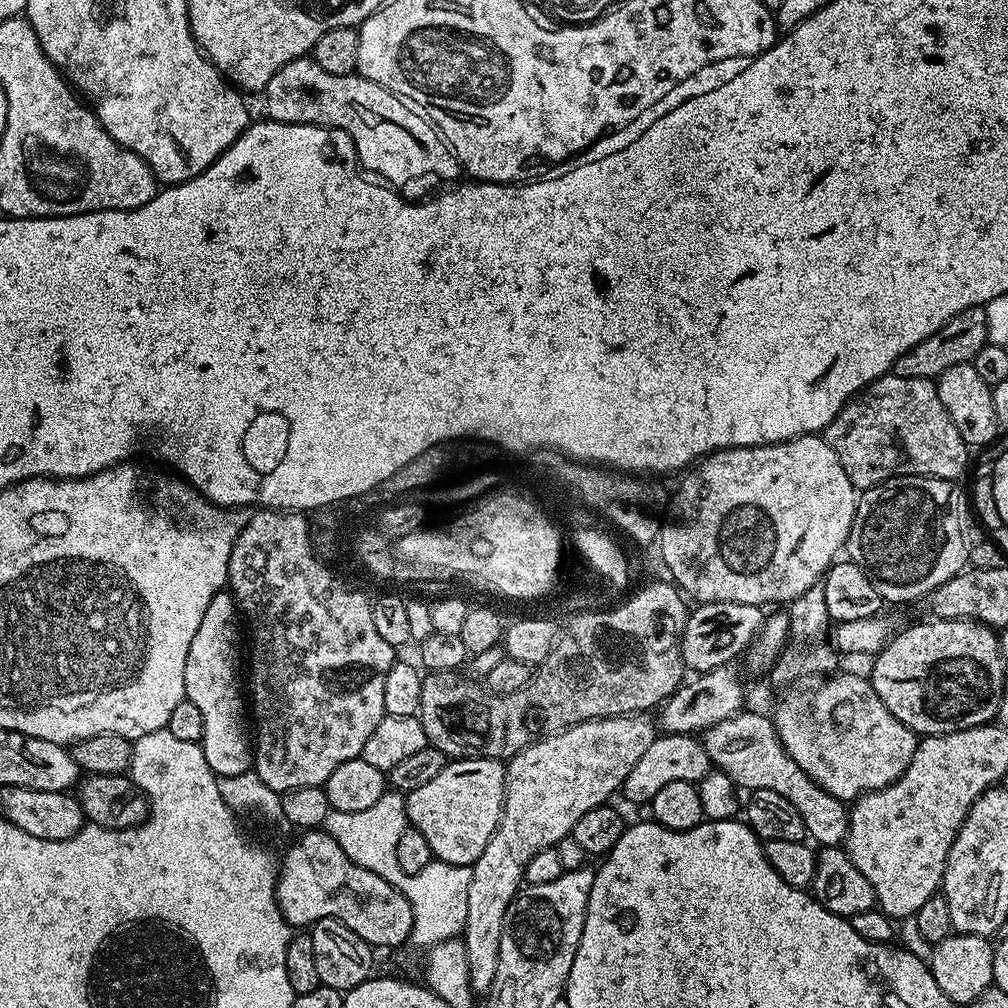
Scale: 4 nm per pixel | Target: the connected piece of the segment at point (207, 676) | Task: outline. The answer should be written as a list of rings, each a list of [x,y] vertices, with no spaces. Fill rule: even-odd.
[[[231,591],[216,592],[214,598],[210,598],[210,606],[206,606],[206,614],[202,614],[202,623],[194,634],[194,642],[190,642],[190,654],[186,658],[184,694],[202,713],[202,747],[206,762],[210,762],[210,770],[217,777],[242,775],[246,769],[244,751],[250,748],[246,692],[242,687],[241,673],[240,676],[236,673],[236,663],[240,660],[240,628],[242,632],[238,605]]]

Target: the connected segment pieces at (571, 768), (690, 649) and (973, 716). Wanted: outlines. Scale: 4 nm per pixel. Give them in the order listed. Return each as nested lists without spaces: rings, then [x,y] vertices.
[[[633,712],[630,716],[611,716],[601,720],[587,720],[581,724],[570,726],[564,729],[563,732],[556,732],[552,736],[545,736],[543,740],[536,740],[530,747],[523,748],[511,760],[507,761],[504,769],[504,805],[502,806],[500,821],[490,838],[490,842],[486,842],[486,850],[482,850],[480,857],[470,866],[472,877],[470,878],[470,895],[466,901],[466,922],[464,923],[462,939],[466,946],[466,958],[470,962],[470,986],[477,997],[487,997],[488,991],[494,986],[494,974],[498,974],[498,950],[502,942],[502,926],[506,918],[506,910],[510,906],[512,899],[515,898],[516,893],[520,891],[525,883],[524,867],[528,865],[530,858],[534,858],[534,854],[538,854],[547,848],[556,848],[559,845],[559,840],[567,841],[574,830],[574,822],[578,822],[578,818],[582,818],[582,814],[587,814],[589,810],[594,810],[594,806],[609,803],[613,799],[611,796],[615,792],[617,795],[623,789],[626,774],[630,774],[630,770],[634,770],[634,765],[638,763],[638,758],[642,758],[642,754],[646,754],[646,749],[650,746],[650,742],[654,742],[658,735],[657,721],[653,717],[651,720],[650,717],[651,715],[643,712]]]
[[[742,602],[697,603],[688,613],[688,621],[680,639],[680,649],[685,669],[703,674],[733,663],[735,656],[741,657],[751,647],[763,626],[766,612],[761,605]]]
[[[928,618],[925,624],[912,624],[905,632],[903,630],[897,631],[892,639],[888,641],[888,645],[881,652],[876,653],[871,664],[870,679],[874,690],[878,694],[878,698],[882,698],[886,710],[890,710],[890,714],[894,714],[894,718],[898,718],[907,728],[912,729],[913,732],[921,737],[941,736],[942,734],[950,734],[958,730],[970,730],[974,726],[991,724],[999,717],[1000,703],[1006,694],[1006,688],[1004,688],[1006,661],[1004,661],[1000,653],[999,635],[989,628],[987,624],[980,624],[976,620],[938,620]]]

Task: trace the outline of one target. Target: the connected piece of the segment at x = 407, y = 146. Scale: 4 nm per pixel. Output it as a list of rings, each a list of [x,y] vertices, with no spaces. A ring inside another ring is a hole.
[[[301,58],[291,60],[286,66],[282,66],[282,70],[278,70],[274,78],[270,78],[263,94],[266,98],[268,115],[273,120],[283,124],[318,124],[325,128],[340,128],[346,134],[350,134],[352,141],[356,143],[356,159],[359,167],[369,168],[369,170],[364,169],[369,173],[377,172],[377,174],[372,174],[389,185],[400,186],[396,184],[416,180],[419,176],[437,176],[440,180],[452,180],[448,182],[461,179],[460,162],[435,127],[415,107],[405,103],[401,97],[359,75],[326,74],[326,70],[322,70],[322,66],[318,66],[316,60]]]

